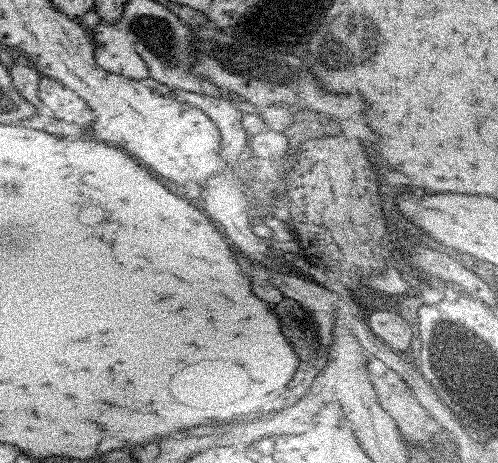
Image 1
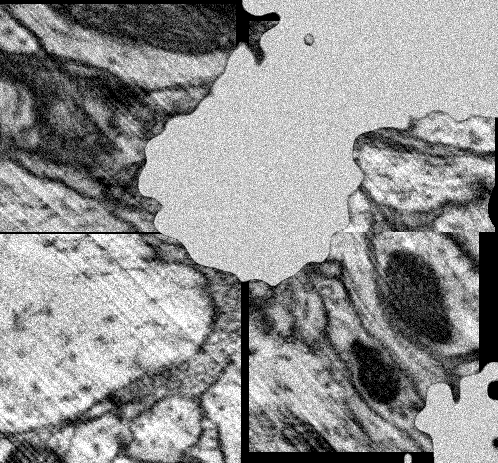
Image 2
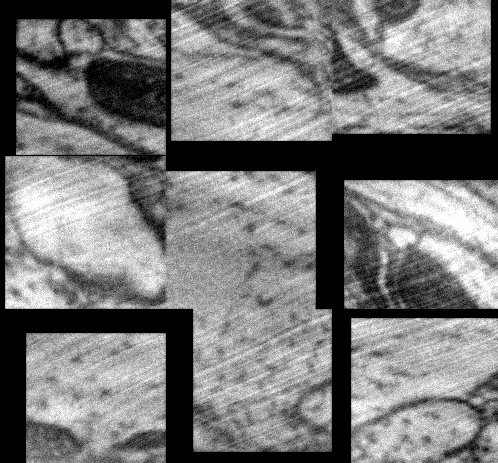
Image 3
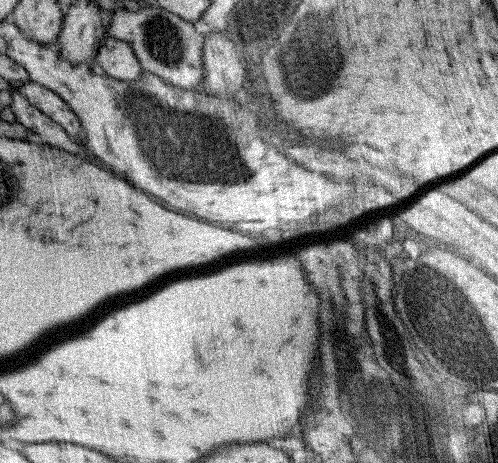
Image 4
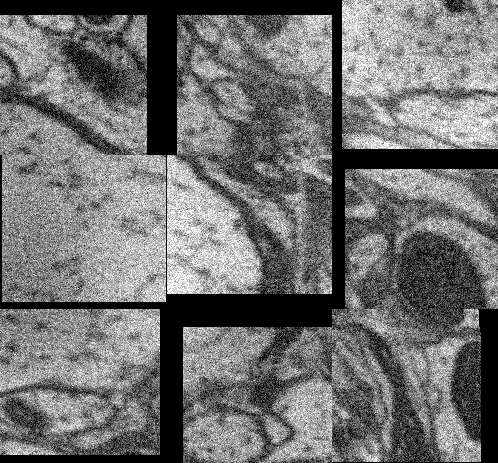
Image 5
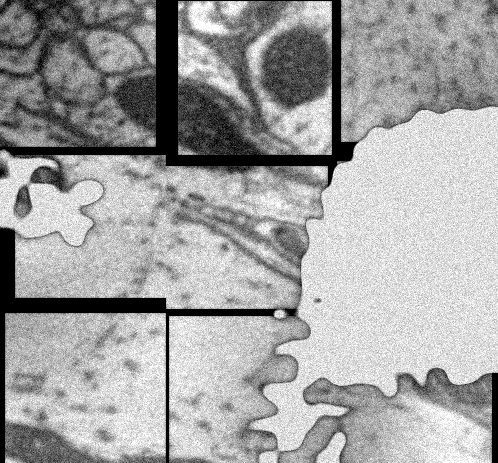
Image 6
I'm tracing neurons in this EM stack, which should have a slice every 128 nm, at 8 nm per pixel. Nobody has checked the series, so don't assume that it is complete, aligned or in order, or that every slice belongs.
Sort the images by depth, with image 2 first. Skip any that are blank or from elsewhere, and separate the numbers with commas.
2, 1, 5, 4, 3, 6

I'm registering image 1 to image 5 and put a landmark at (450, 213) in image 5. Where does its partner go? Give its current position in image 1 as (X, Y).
(467, 303)

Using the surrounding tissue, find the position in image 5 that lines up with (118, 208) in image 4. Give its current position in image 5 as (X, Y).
(37, 147)

